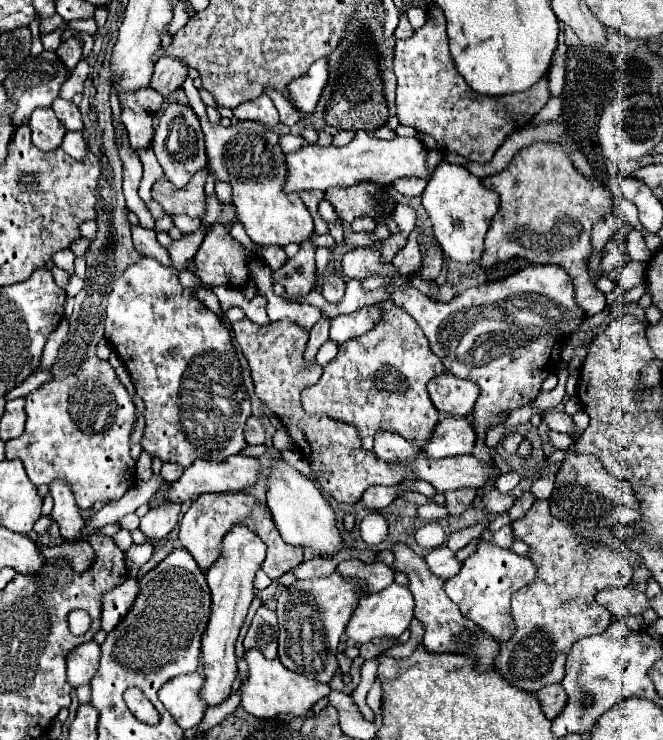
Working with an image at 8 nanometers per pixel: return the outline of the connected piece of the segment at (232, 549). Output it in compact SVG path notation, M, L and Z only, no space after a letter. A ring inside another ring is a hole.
M235 526L223 540L223 552L217 558L217 562L207 570L207 584L211 590L211 614L209 624L201 636L201 656L203 656L203 686L199 690L199 698L207 706L219 706L229 698L233 692L233 682L237 676L237 658L235 658L235 642L239 636L239 630L245 622L247 610L251 606L251 600L255 598L253 578L255 572L261 568L261 562L265 558L265 544L259 536L255 536L245 526Z

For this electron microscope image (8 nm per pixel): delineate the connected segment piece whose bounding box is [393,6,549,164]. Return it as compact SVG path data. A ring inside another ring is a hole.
M439 6L427 8L427 22L407 40L397 40L395 76L397 76L397 116L403 126L413 126L435 138L441 152L455 152L467 160L487 164L505 138L517 128L527 126L533 116L549 102L547 78L519 94L483 96L467 86L455 70L449 54L445 16Z

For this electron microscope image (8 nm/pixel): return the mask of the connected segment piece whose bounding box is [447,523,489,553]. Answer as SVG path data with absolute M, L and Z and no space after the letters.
M489 523L476 524L461 531L454 532L448 539L448 548L454 553L465 547L472 539L479 538L489 527Z

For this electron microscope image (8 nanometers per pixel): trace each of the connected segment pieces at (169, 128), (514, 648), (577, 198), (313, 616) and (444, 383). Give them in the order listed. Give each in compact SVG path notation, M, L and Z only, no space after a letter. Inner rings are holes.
M173 102L163 110L151 146L155 150L155 156L157 156L157 160L161 164L161 168L163 168L163 174L167 176L167 180L175 188L185 188L185 184L189 182L193 172L197 172L201 166L207 164L201 124L199 124L199 118L193 112L193 108L187 106L187 104Z
M535 502L521 520L513 522L511 528L513 528L515 538L523 540L529 546L527 558L531 558L531 562L535 564L537 578L511 596L515 632L507 642L499 642L499 654L497 654L495 666L503 674L503 678L509 680L511 684L529 692L537 692L547 684L555 684L563 680L567 654L577 640L591 636L591 634L599 634L609 626L611 614L605 608L597 608L595 594L607 586L629 586L633 568L629 566L627 556L621 554L619 550L603 542L591 542L583 538L581 534L577 534L573 526L569 526L569 522L557 520L549 512L547 502Z
M543 141L519 150L505 170L481 182L485 182L485 186L489 182L487 188L495 190L501 198L499 212L485 238L485 252L479 262L481 268L487 270L493 264L517 256L533 264L557 264L571 276L577 306L583 308L586 317L604 310L605 294L593 284L589 258L595 254L591 246L593 224L613 212L609 190L577 172L561 144Z
M339 572L327 578L297 580L289 590L277 598L275 614L279 618L279 660L285 668L299 672L317 682L329 684L337 664L339 638L345 632L345 624L357 608L359 598L367 594L367 582L347 580Z
M453 374L437 376L429 382L431 402L439 412L447 412L455 418L465 418L473 412L479 388L469 380L461 380Z

